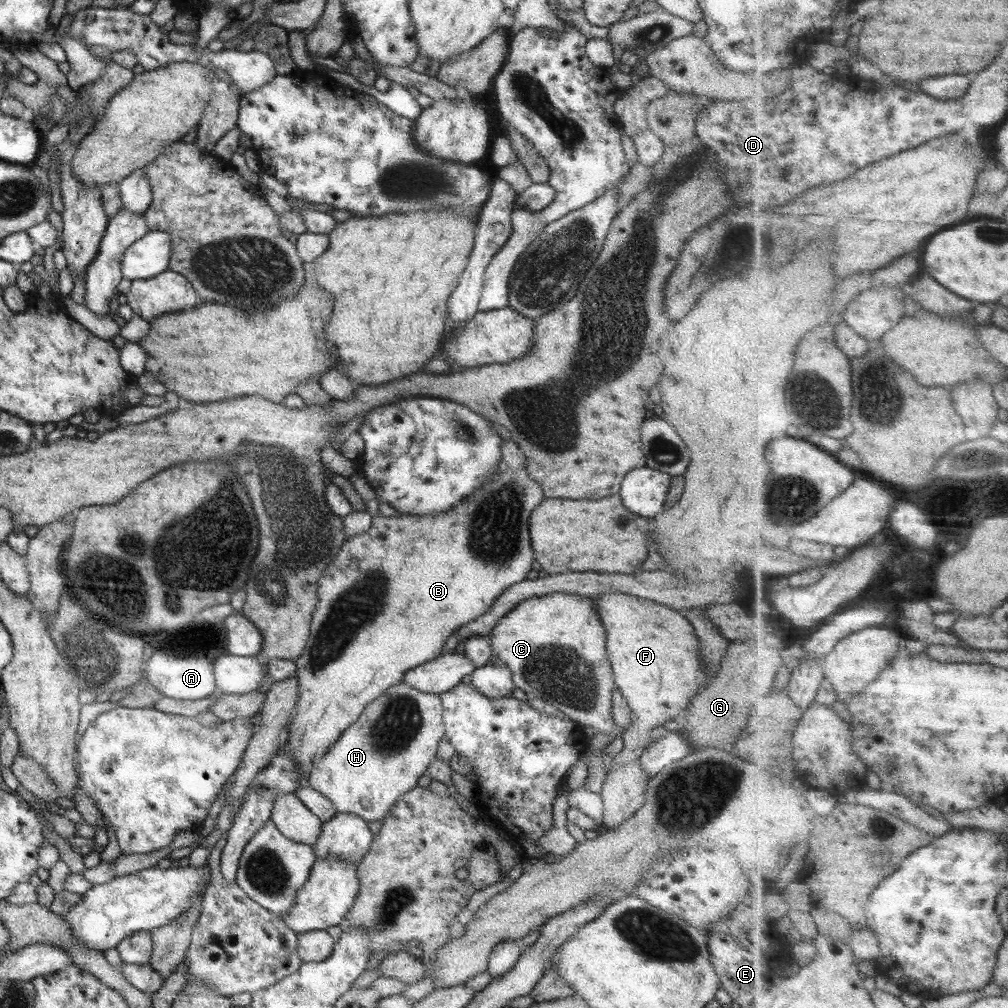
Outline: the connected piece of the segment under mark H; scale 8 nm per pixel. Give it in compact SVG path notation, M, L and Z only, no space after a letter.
M406 681L399 682L369 702L358 720L343 730L341 736L324 754L313 760L307 786L329 798L337 812L357 814L368 822L384 821L390 807L395 805L402 794L418 786L418 778L437 757L436 750L442 736L445 736L445 726L439 695L423 693L412 688Z

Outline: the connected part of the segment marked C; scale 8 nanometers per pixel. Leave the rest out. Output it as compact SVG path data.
M552 593L526 599L499 618L491 634L493 654L511 670L516 687L549 701L586 731L598 728L615 738L622 736L627 727L616 725L611 713L616 686L606 654L606 629L592 597Z

